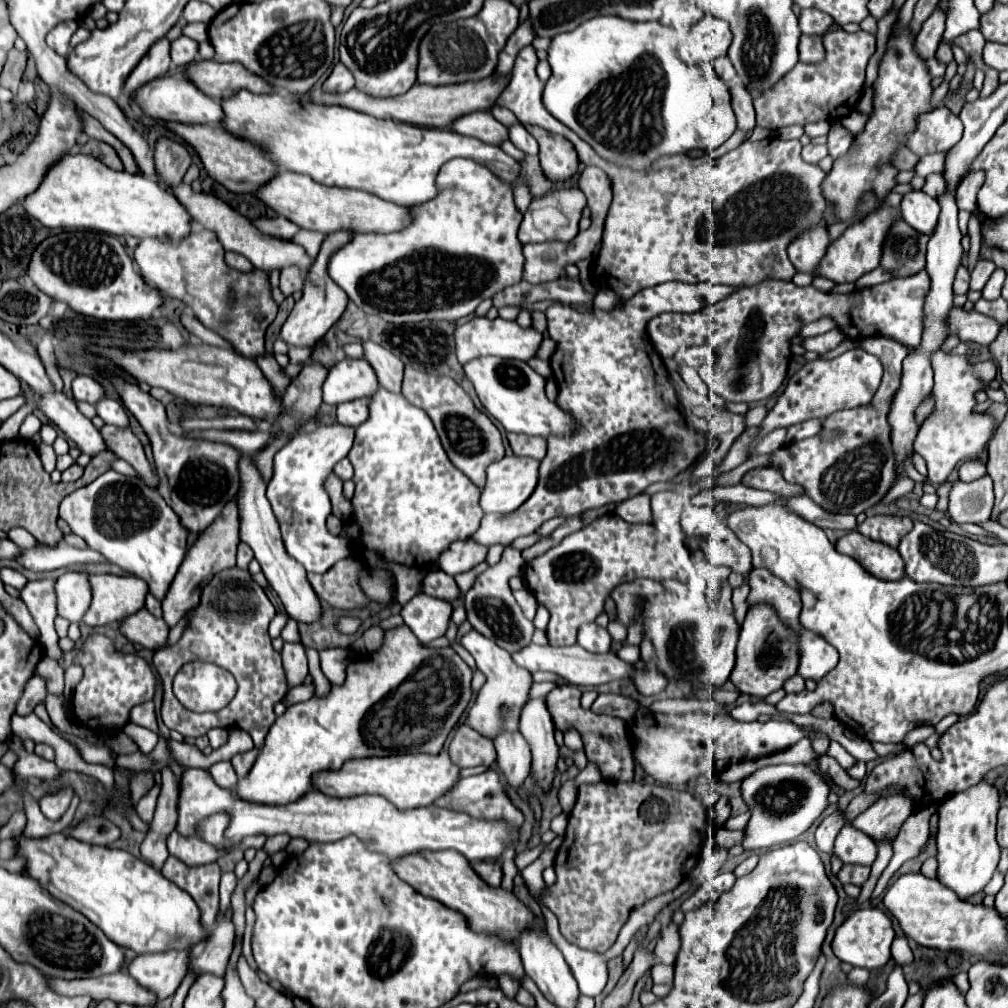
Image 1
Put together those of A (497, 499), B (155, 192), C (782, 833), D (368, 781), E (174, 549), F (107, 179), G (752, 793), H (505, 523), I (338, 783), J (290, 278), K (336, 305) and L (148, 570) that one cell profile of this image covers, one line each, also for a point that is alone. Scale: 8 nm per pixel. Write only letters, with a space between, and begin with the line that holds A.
A
B F
C G
D I
E L
H
J
K

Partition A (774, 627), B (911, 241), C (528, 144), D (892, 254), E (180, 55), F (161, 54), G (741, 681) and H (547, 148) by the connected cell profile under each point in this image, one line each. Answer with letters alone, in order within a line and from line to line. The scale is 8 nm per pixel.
A G
B D
C
E
F
H

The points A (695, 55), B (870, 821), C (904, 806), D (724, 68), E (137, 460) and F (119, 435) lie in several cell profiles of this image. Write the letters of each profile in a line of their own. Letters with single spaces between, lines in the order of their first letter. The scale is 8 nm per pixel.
A
B C
D
E F

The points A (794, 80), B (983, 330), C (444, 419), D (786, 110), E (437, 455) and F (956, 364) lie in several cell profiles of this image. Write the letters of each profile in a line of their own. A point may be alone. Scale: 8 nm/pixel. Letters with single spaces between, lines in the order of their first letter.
A D
B
C
E
F

